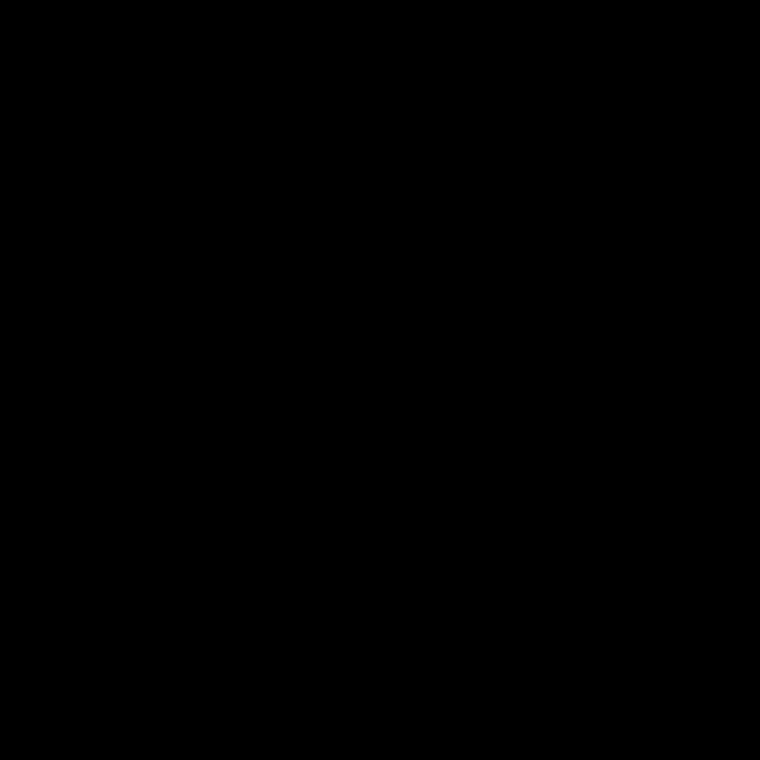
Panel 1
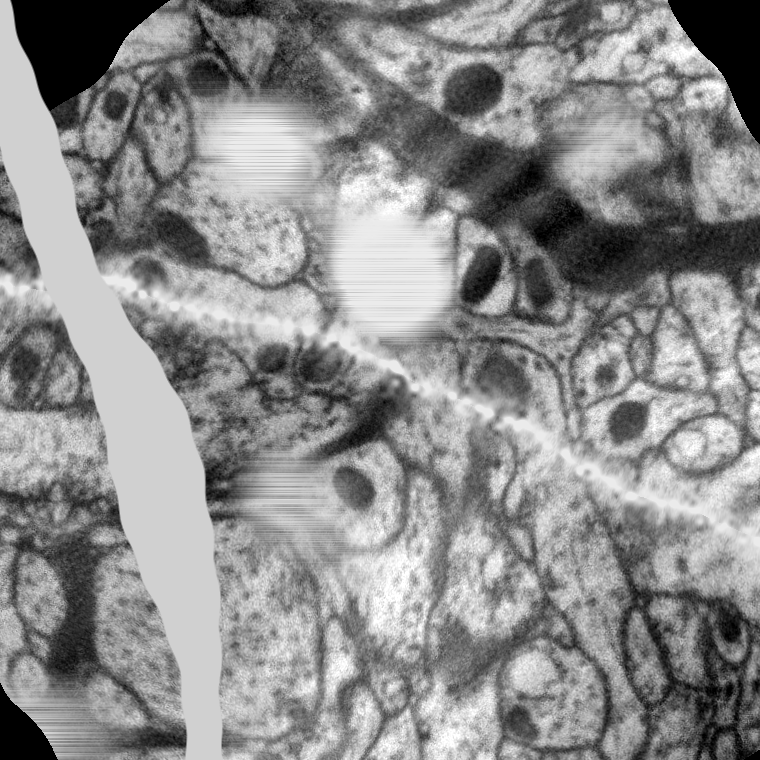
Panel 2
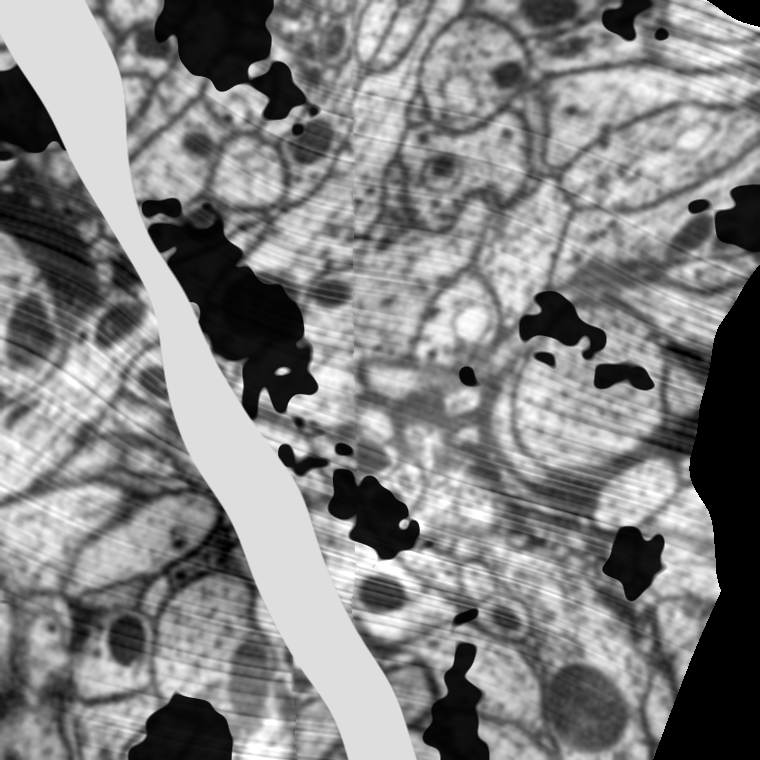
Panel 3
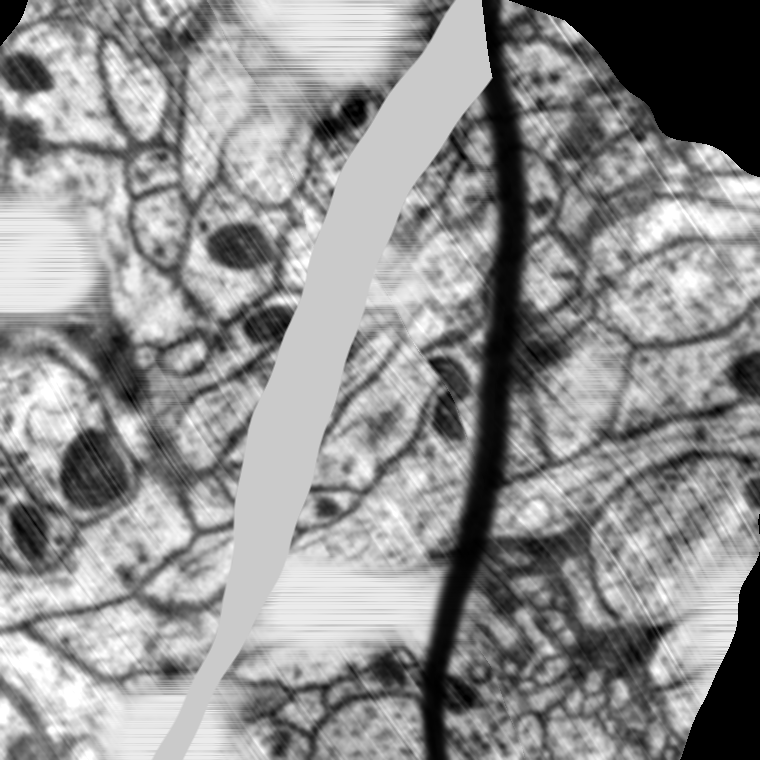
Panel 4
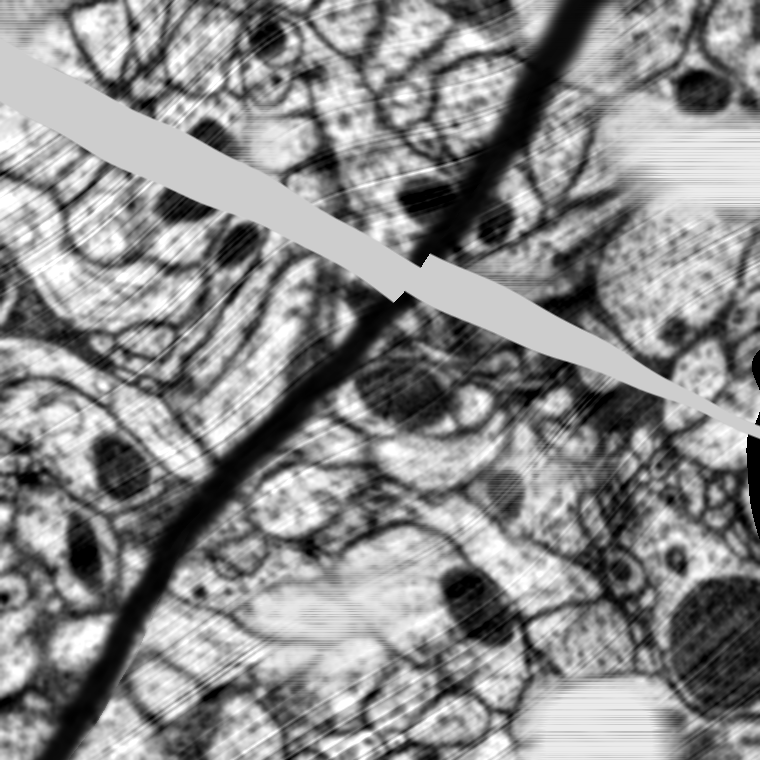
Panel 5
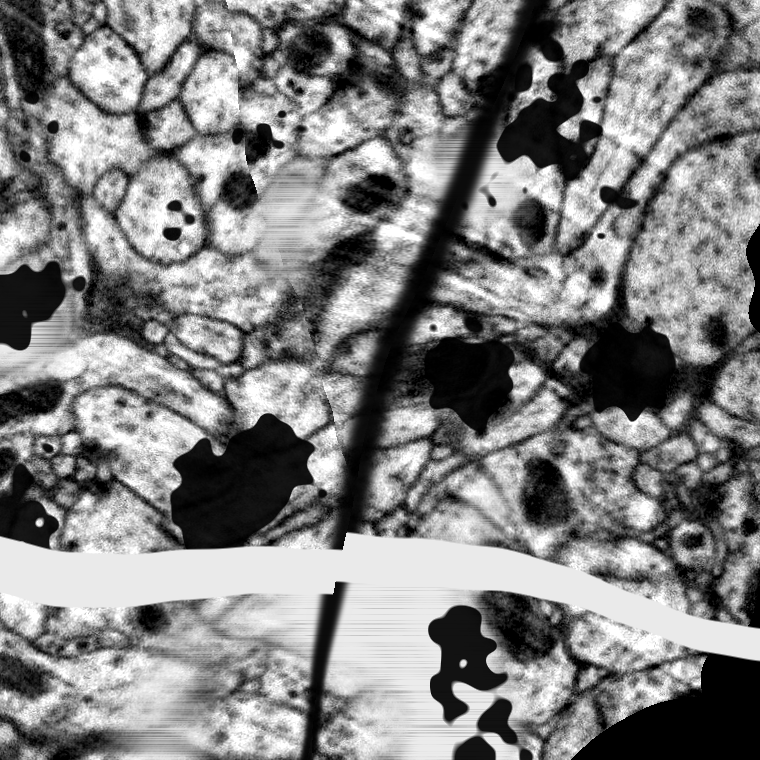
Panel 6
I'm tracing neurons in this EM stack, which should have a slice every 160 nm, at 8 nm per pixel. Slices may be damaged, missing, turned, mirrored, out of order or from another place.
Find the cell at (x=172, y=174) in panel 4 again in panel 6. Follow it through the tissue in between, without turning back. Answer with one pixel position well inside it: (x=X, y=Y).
(x=111, y=192)

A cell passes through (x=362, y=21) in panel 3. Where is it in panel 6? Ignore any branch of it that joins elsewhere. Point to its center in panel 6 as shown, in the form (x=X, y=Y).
(x=378, y=0)

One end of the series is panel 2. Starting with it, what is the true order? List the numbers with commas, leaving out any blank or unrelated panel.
2, 3, 4, 5, 6

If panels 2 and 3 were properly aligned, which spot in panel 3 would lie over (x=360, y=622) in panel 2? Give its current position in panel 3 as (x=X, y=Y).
(x=523, y=276)

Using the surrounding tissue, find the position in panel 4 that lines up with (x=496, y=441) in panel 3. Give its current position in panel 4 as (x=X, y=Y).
(x=564, y=582)

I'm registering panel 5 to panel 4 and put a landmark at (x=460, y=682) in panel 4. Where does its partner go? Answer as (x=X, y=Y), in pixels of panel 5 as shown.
(x=501, y=465)

